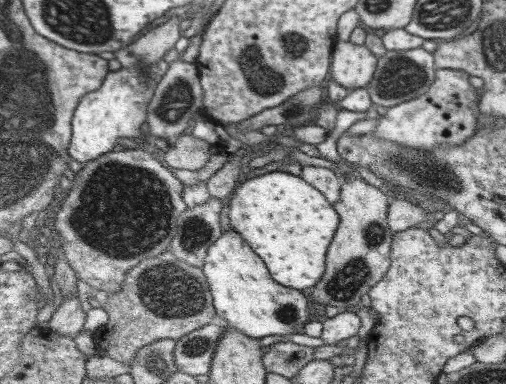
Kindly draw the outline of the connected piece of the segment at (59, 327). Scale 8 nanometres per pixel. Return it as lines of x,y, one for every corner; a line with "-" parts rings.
70,295
64,298
56,308
48,323
48,328
73,337
84,330
84,322
86,322
86,312
82,308
80,298
76,295

